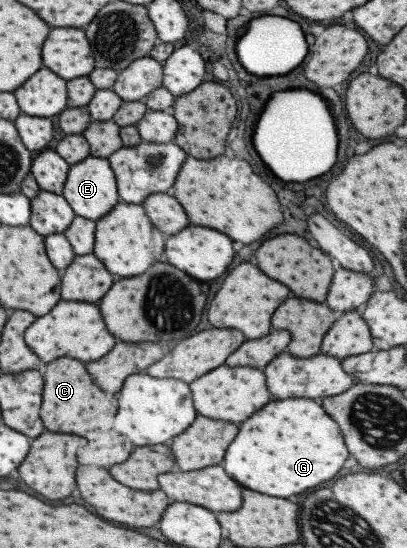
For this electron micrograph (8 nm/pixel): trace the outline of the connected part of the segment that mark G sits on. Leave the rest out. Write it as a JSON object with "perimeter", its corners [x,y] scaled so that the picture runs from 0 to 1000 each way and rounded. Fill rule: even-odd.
{"perimeter":[[[715,726],[715,730],[681,730],[651,737],[641,748],[631,748],[617,763],[607,763],[592,777],[572,807],[563,810],[553,836],[548,836],[548,858],[558,869],[568,869],[592,887],[676,905],[676,909],[705,909],[720,901],[740,901],[759,891],[774,891],[789,880],[813,876],[853,839],[853,821],[843,814],[843,799],[833,792],[833,781],[823,770],[794,752],[784,737],[754,726]]]}

